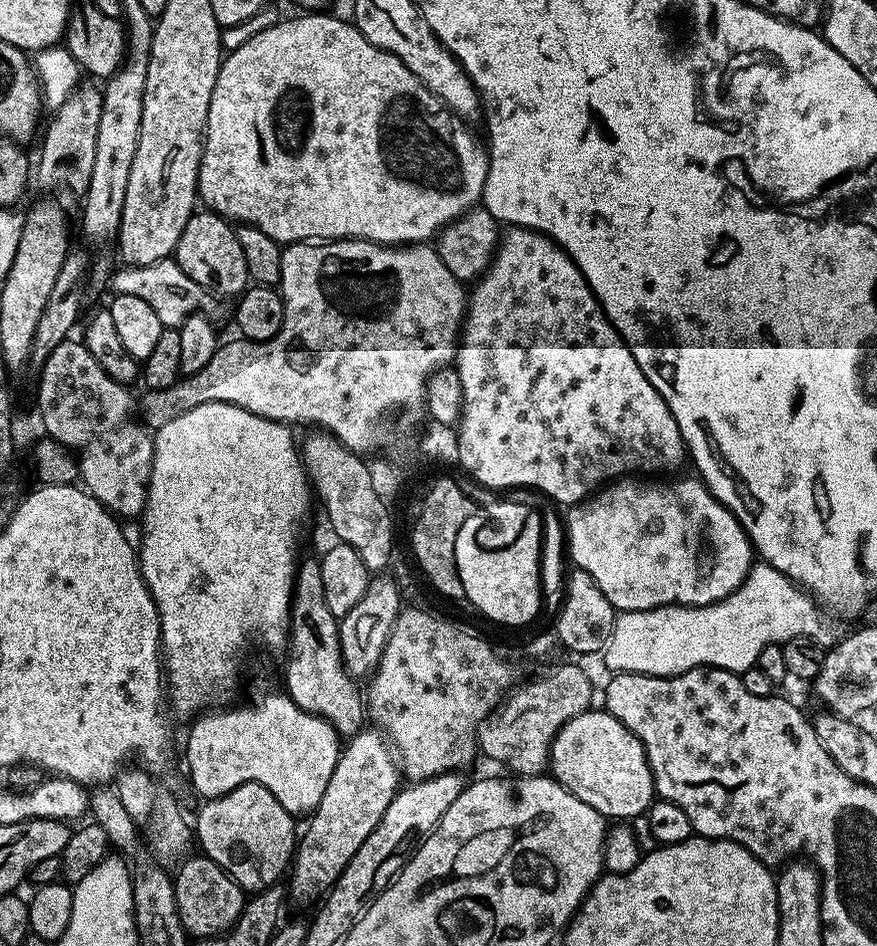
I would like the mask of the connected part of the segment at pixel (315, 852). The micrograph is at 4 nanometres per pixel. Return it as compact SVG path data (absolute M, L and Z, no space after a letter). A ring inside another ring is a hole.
M368 731L357 732L343 745L334 774L330 774L330 786L326 786L322 802L318 802L315 812L311 813L308 829L305 832L303 829L299 837L290 877L292 892L300 900L319 897L336 883L350 858L358 854L358 846L362 846L362 842L370 838L374 826L382 822L386 806L390 806L401 787L402 773L393 749L379 731Z

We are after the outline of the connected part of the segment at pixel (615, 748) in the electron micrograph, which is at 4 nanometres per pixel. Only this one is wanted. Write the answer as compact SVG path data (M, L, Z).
M589 710L572 716L570 722L558 730L550 753L550 775L552 779L559 780L566 790L582 798L586 806L594 806L594 810L598 810L605 818L612 819L613 816L613 821L628 822L631 816L643 817L656 796L646 750L635 734L618 722L618 718L614 718L607 710L596 711Z

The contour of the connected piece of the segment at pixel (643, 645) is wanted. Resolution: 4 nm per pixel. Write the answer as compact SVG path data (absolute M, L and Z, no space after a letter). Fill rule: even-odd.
M756 562L753 563L751 570L748 572L748 576L742 582L742 586L738 586L738 590L734 590L734 594L730 594L724 600L707 604L701 608L691 608L690 606L682 606L681 604L667 604L664 608L651 608L650 610L638 610L637 612L620 612L616 618L616 625L612 631L612 637L609 638L608 646L602 653L602 659L604 659L605 666L609 668L609 673L612 674L618 672L641 672L642 674L650 674L651 676L680 676L692 668L703 668L705 666L709 668L724 668L727 672L743 674L746 670L756 667L758 654L762 654L762 650L771 644L783 646L790 638L798 638L799 636L814 638L818 643L825 646L835 644L838 639L838 633L836 633L836 628L831 622L833 623L822 611L820 605L803 588L797 586L790 577L782 574L778 570L774 570L774 566L763 562Z

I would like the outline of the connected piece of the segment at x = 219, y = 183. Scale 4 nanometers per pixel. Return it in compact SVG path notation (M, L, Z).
M296 14L289 20L280 20L277 24L261 27L250 42L243 46L238 46L238 50L228 52L221 59L218 78L214 82L214 94L210 94L210 110L208 111L208 125L204 128L204 157L200 159L200 182L198 185L198 196L205 209L215 212L217 215L227 218L232 222L239 222L244 226L260 228L262 234L270 234L276 243L281 246L299 244L301 242L327 242L330 240L369 240L375 244L390 244L393 246L403 246L405 244L423 244L431 241L441 230L456 221L465 212L475 209L481 203L486 186L486 174L488 173L488 153L485 145L476 141L476 136L467 128L465 121L457 116L448 105L434 95L415 74L402 63L397 56L390 54L386 50L376 48L366 37L356 29L355 23L339 20L336 16L320 16L324 14Z

